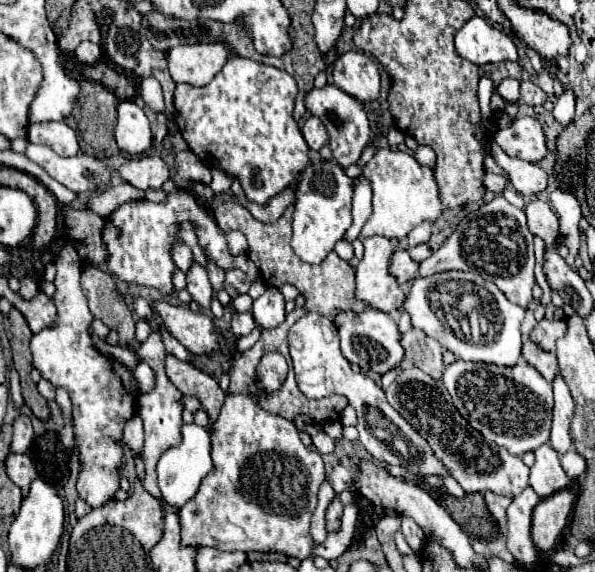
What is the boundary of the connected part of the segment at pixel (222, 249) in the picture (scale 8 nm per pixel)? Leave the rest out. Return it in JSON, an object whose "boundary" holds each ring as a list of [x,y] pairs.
{"boundary":[[[185,189],[171,193],[167,205],[157,205],[157,203],[151,203],[145,199],[133,201],[129,205],[123,205],[121,209],[117,209],[117,213],[113,213],[113,217],[107,219],[103,237],[105,237],[105,247],[111,249],[111,255],[107,259],[107,267],[111,269],[111,273],[119,281],[127,281],[127,283],[135,283],[135,285],[149,285],[163,293],[175,293],[173,285],[171,285],[171,275],[175,271],[175,263],[171,259],[171,247],[177,243],[175,229],[181,221],[193,221],[201,249],[223,271],[237,267],[237,269],[243,269],[251,281],[259,279],[259,273],[257,273],[257,267],[253,265],[253,261],[249,261],[247,255],[233,257],[229,253],[225,233],[207,217],[205,209]]]}

